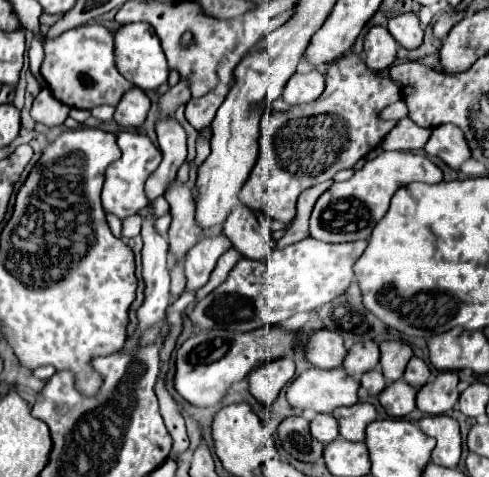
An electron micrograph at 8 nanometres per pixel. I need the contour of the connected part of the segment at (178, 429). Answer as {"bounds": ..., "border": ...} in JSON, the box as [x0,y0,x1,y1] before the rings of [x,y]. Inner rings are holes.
{"bounds":[156,376,190,454],"border":[[[162,376],[158,380],[158,384],[156,384],[156,394],[158,394],[158,400],[160,400],[160,414],[162,414],[164,424],[166,424],[168,432],[172,434],[172,440],[174,440],[170,454],[182,454],[188,448],[188,444],[190,444],[188,442],[188,434],[186,434],[186,426],[184,426],[184,418],[180,414],[178,404],[166,392]]]}

